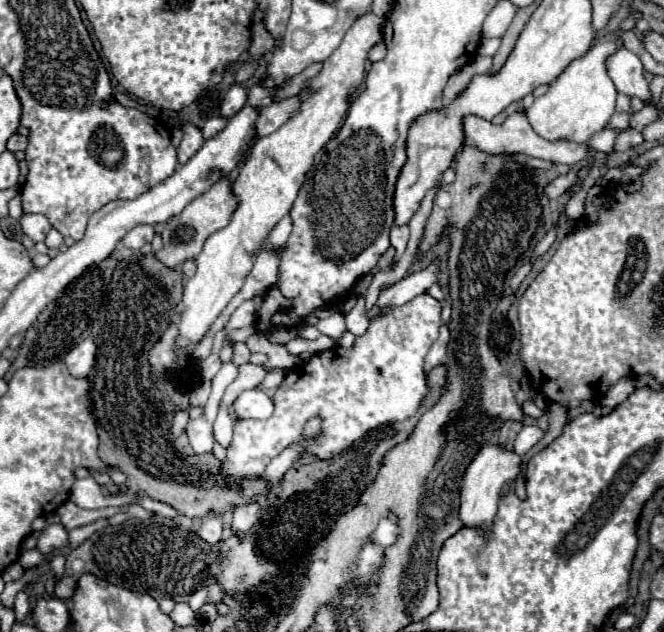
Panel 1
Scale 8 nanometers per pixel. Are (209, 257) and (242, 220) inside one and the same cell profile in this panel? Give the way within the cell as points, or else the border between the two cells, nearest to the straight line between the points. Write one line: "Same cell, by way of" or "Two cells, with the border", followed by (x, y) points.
Same cell, by way of (226, 242)

